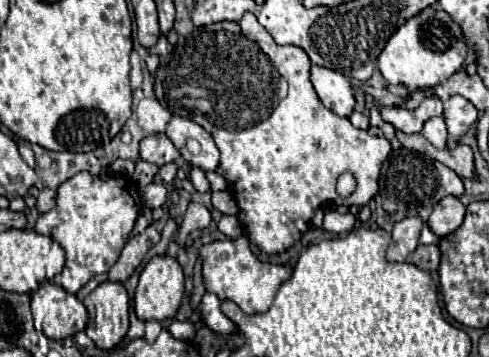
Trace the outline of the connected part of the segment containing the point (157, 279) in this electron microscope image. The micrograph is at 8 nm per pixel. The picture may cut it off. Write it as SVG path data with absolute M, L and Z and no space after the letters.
M153 256L147 266L143 268L141 276L139 276L139 284L135 290L135 314L139 320L147 322L147 320L167 320L173 318L175 312L179 310L181 298L183 298L183 288L185 288L185 280L183 280L183 270L179 266L179 262L173 256Z

